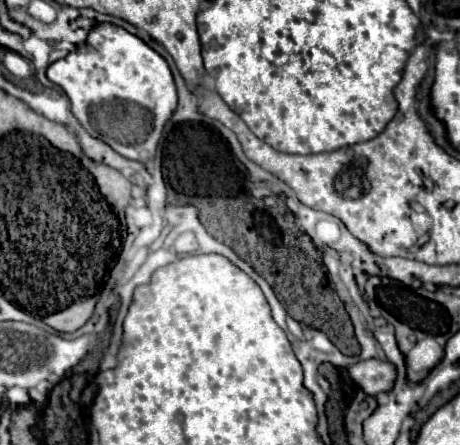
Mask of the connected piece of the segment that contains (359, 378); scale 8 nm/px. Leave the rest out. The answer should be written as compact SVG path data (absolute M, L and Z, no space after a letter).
M364 360L348 368L352 380L370 396L380 392L390 392L396 380L396 366L388 364L388 360Z

